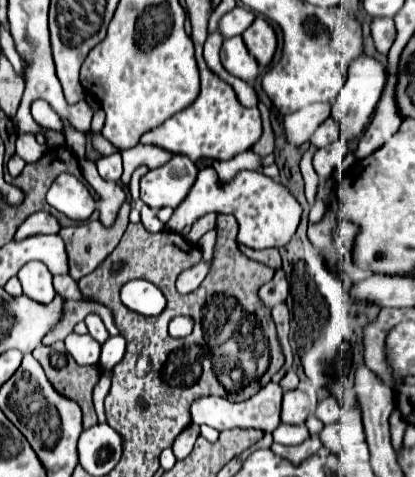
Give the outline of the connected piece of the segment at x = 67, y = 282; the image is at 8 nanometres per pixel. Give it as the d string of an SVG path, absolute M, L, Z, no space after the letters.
M56 275L54 277L54 289L66 297L66 299L72 299L72 297L78 297L78 285L76 281L70 277L70 275Z

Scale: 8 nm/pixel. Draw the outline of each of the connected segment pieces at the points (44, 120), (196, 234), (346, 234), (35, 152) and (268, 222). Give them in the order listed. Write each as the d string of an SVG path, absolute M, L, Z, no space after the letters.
M32 101L32 117L36 123L44 125L44 127L50 127L50 129L56 129L56 131L62 131L62 121L60 117L56 115L56 111L46 103L46 101Z
M208 213L206 217L202 217L194 227L192 227L192 231L190 231L190 235L186 237L190 243L196 243L198 239L200 239L200 235L202 233L206 233L206 231L210 231L210 229L214 229L214 225L216 225L216 213Z
M340 221L338 225L338 239L342 241L342 245L346 249L352 247L352 241L354 241L354 235L358 233L358 227L354 227L354 223L346 223L346 221Z
M18 135L16 139L16 155L20 155L26 163L36 163L46 151L46 145L40 145L34 135Z
M212 167L202 169L198 173L194 187L190 189L190 195L184 201L184 207L178 207L174 211L232 213L240 225L238 241L252 249L284 247L292 239L292 235L296 233L296 229L300 225L302 207L284 185L268 179L266 175L262 175L258 171L238 173L238 179L234 179L234 183L230 183L230 187L222 187L216 177L218 175Z

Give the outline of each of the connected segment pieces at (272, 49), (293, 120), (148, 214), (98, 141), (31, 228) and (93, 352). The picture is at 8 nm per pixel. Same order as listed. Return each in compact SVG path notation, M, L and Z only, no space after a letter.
M258 15L252 27L248 27L242 37L246 39L246 47L250 47L252 55L258 59L258 65L264 71L272 63L278 49L276 31L270 27L270 23L264 17Z
M312 103L284 117L284 131L292 145L306 143L326 117L332 115L332 103Z
M142 205L140 213L142 213L142 225L144 225L150 233L160 233L160 231L166 227L166 225L158 219L156 211L154 211L154 209L150 209L148 205Z
M90 131L90 135L92 135L92 143L94 143L94 147L96 147L102 155L110 155L110 153L116 151L116 149L110 147L110 143L108 143L100 133L92 133L92 131Z
M38 211L34 215L30 215L16 231L14 235L14 241L20 241L20 239L28 239L32 235L40 234L57 234L60 231L60 225L56 221L56 217L52 217L50 213L46 211Z
M70 333L66 337L66 351L80 363L80 365L98 365L100 363L100 343L94 341L90 335Z

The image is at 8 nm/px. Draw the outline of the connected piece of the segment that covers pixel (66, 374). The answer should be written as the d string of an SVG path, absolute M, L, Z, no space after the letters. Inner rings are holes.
M48 349L46 355L38 355L38 361L46 367L46 377L54 383L54 387L74 399L84 413L84 429L96 425L96 411L92 405L92 389L100 379L100 373L96 367L80 367L70 355L64 355L62 361L56 359L56 355L62 353L60 349ZM52 355L52 359L50 359Z

